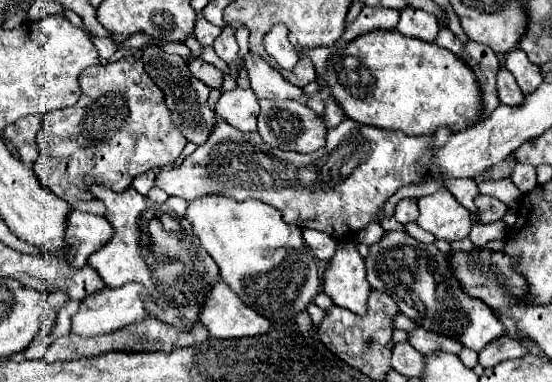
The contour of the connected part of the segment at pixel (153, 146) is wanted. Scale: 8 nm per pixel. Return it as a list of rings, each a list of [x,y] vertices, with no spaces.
[[[128,56],[114,64],[96,64],[80,74],[80,100],[62,110],[54,110],[42,116],[42,126],[38,130],[38,160],[34,170],[42,186],[46,186],[56,196],[64,198],[74,210],[104,216],[104,206],[92,206],[94,200],[88,186],[102,184],[110,190],[122,192],[132,184],[132,178],[140,172],[148,172],[160,166],[172,164],[184,150],[186,138],[180,134],[178,126],[172,122],[172,114],[166,108],[162,90],[150,80],[142,70],[142,60]]]

